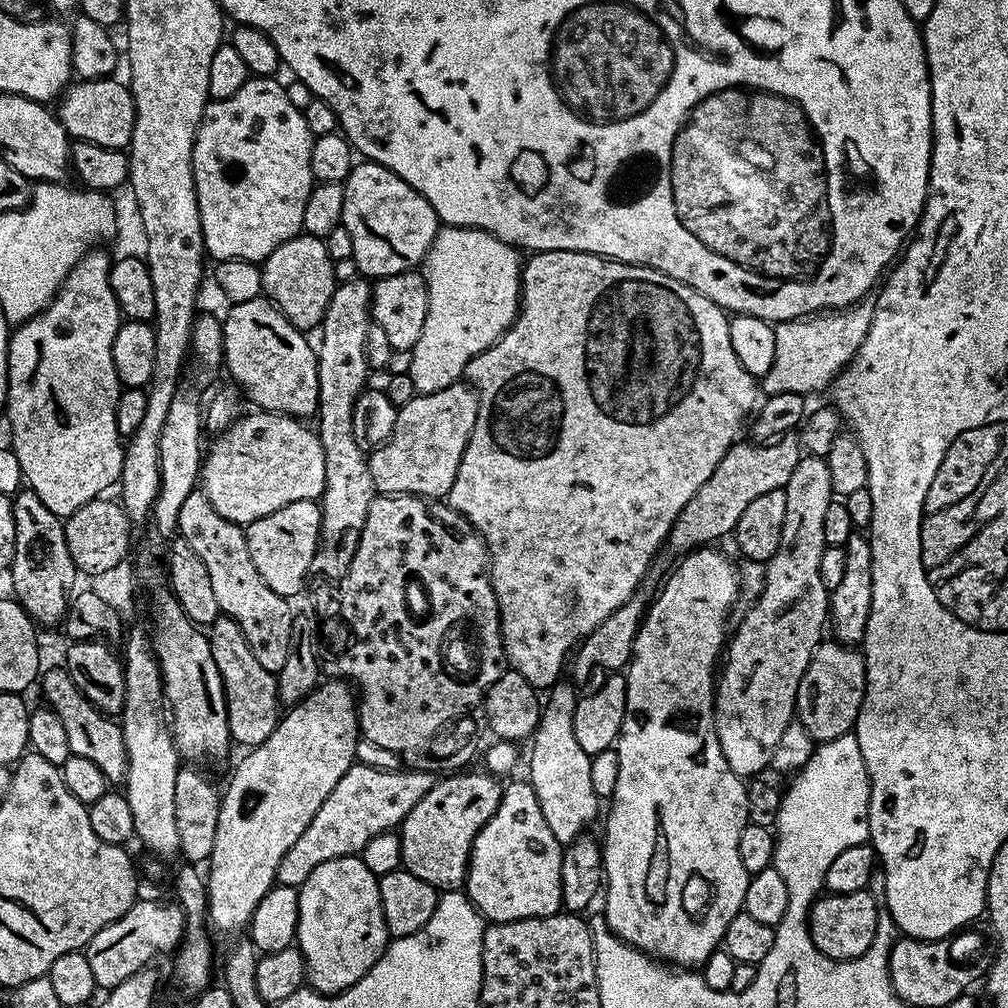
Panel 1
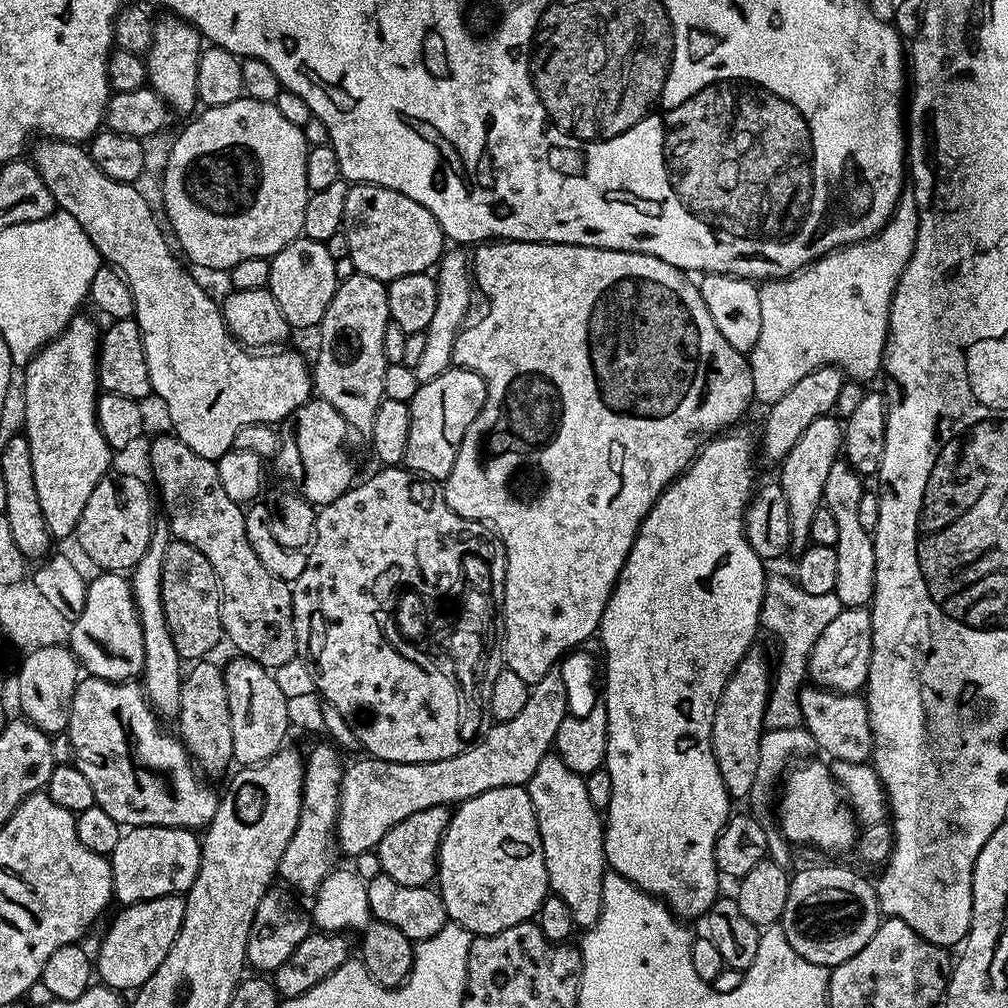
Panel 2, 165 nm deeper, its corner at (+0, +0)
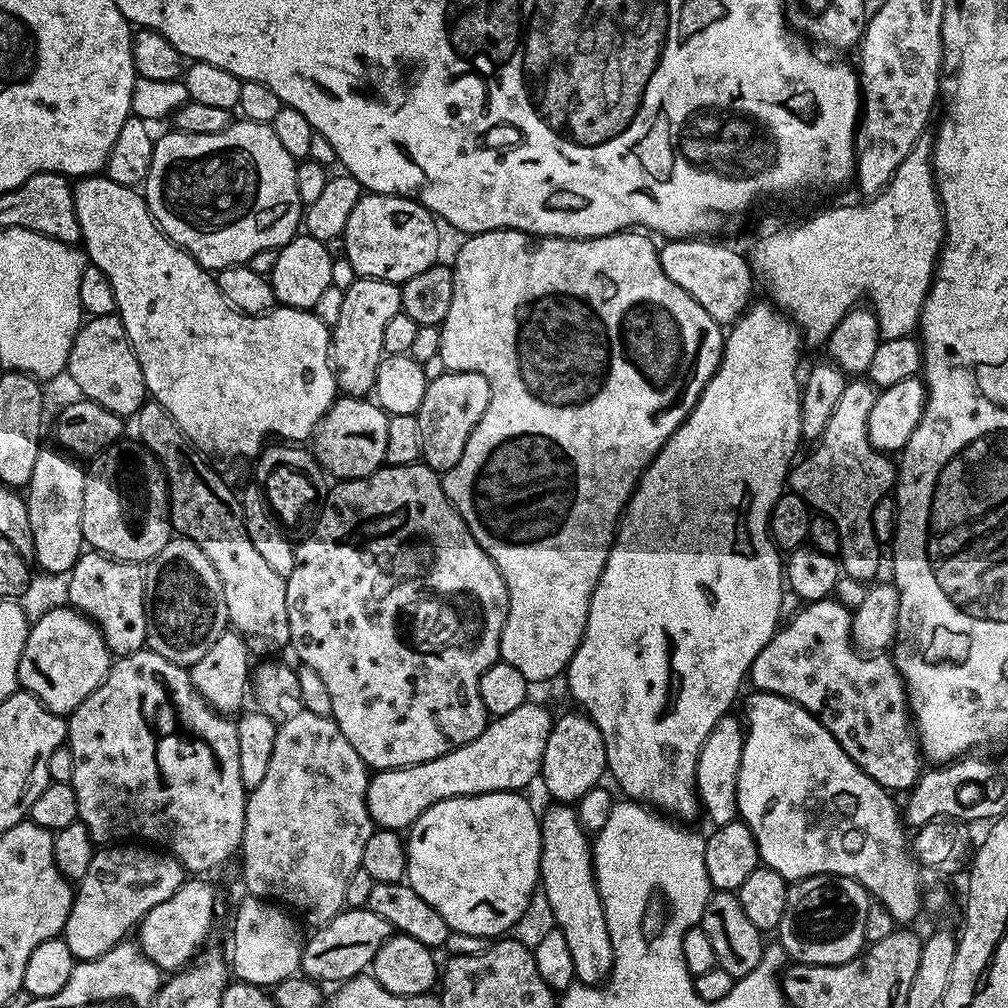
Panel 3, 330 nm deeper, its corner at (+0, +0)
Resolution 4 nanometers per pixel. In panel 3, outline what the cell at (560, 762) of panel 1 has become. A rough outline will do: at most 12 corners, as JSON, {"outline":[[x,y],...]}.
{"outline":[[575,807],[540,822],[540,879],[576,980],[612,974],[594,848]]}

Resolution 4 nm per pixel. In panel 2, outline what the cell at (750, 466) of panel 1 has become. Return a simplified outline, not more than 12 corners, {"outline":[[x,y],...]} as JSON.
{"outline":[[814,370],[768,409],[758,452],[783,462],[814,418],[829,415],[846,377]]}

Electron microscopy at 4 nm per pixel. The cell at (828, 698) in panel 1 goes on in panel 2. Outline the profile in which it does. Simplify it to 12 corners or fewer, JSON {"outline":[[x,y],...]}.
{"outline":[[844,608],[814,642],[808,675],[859,693],[872,657],[872,613]]}

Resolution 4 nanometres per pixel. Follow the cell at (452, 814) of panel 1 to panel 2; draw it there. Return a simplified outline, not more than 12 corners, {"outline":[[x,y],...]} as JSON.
{"outline":[[430,806],[386,830],[375,848],[402,886],[436,879],[449,809]]}

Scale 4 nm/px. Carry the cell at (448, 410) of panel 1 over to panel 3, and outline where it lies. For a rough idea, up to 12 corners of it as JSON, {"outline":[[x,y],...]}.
{"outline":[[445,371],[418,413],[423,463],[449,472],[488,402],[480,376]]}

